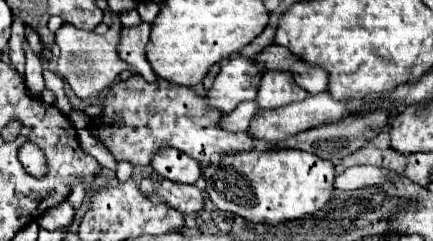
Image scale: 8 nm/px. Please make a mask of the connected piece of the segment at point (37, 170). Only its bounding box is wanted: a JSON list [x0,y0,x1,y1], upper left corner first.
[18,142,47,178]

